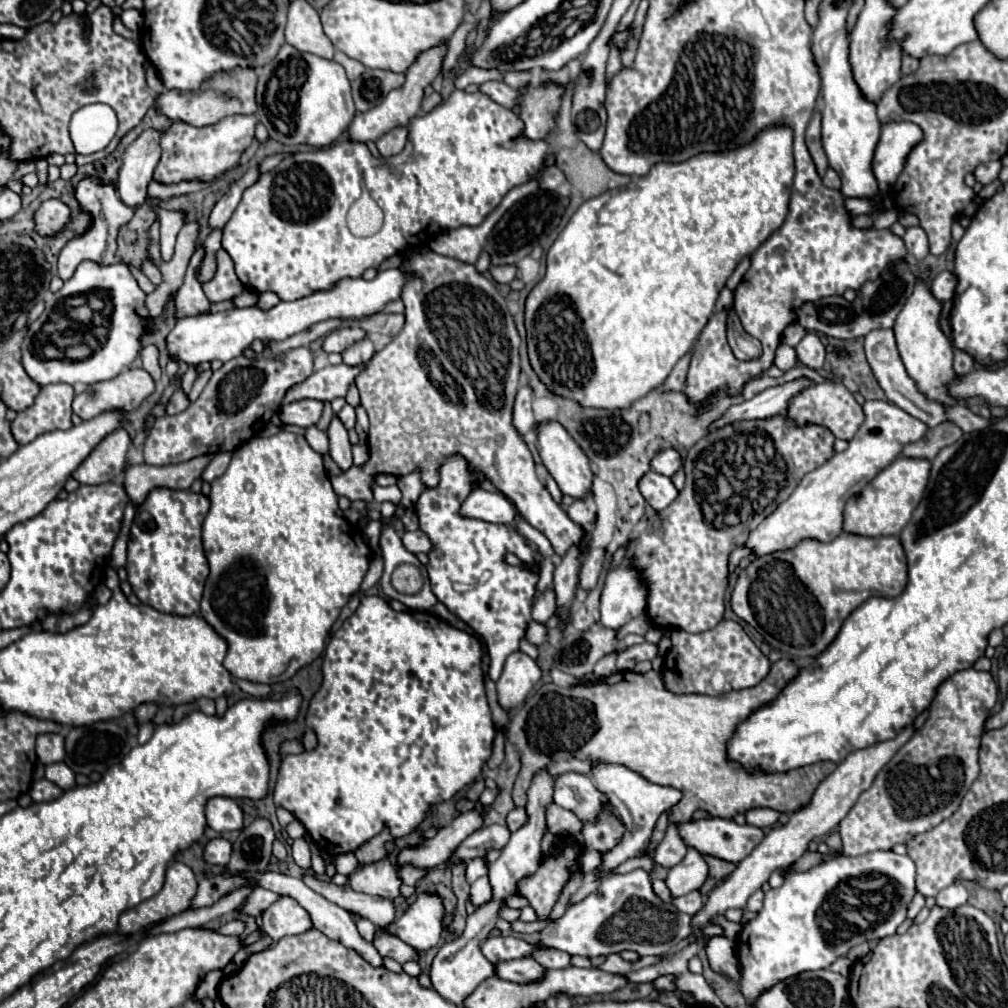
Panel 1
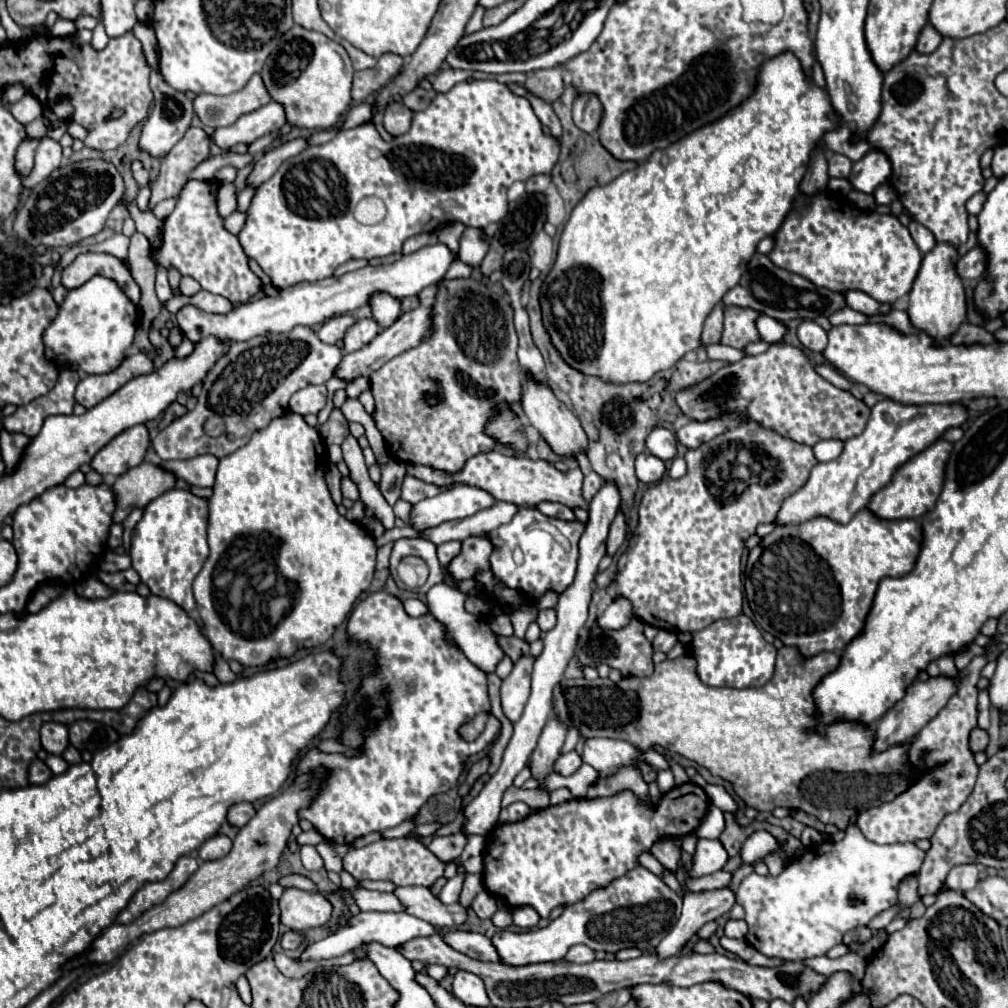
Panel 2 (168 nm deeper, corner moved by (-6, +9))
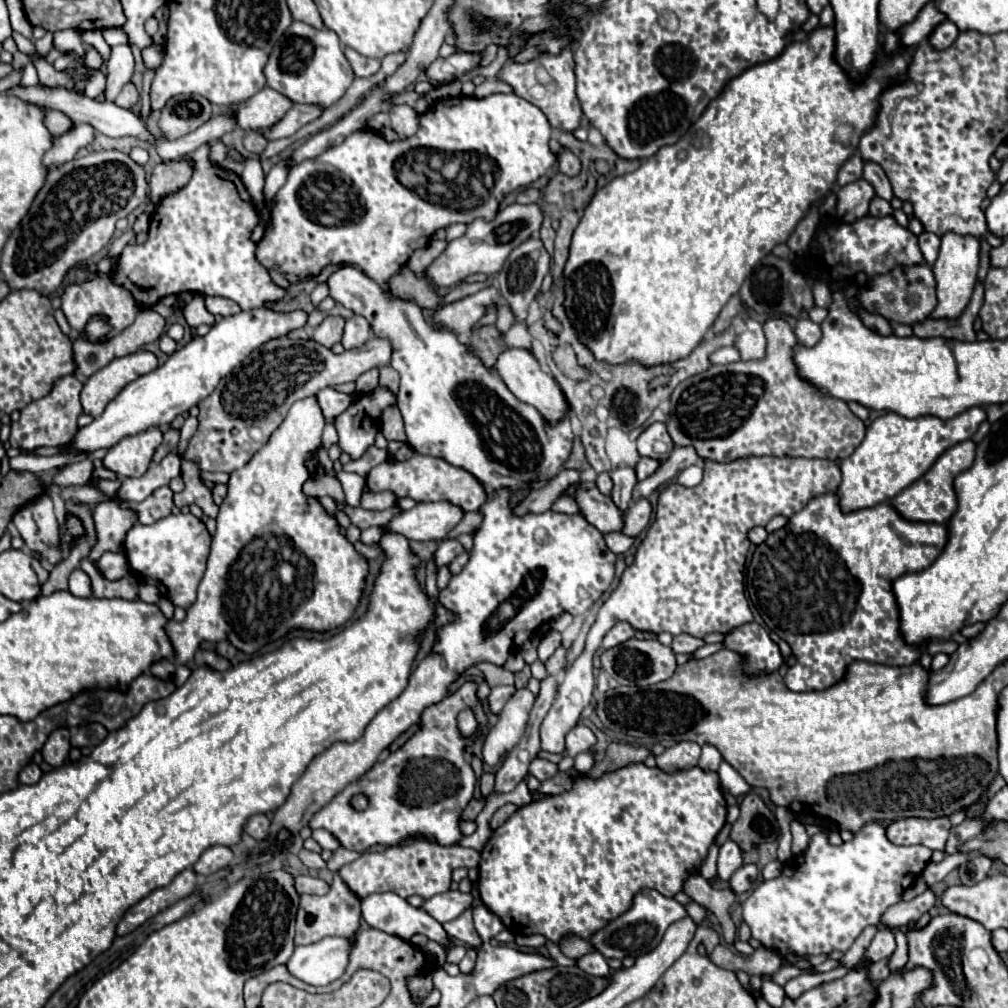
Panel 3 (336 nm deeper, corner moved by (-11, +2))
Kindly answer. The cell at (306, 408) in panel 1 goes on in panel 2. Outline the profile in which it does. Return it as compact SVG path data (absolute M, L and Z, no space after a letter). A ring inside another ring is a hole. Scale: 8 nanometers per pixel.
M308 385L296 391L290 399L290 411L298 415L318 413L326 405L326 385Z

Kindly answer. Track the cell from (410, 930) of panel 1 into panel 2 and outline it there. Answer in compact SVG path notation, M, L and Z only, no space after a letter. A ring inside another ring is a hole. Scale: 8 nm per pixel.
M358 913L350 919L348 927L340 927L336 929L332 935L310 943L304 951L302 951L302 959L328 959L328 957L338 957L344 955L352 949L358 949L362 943L370 943L370 941L378 941L386 947L400 947L402 943L416 939L416 937L430 937L434 935L436 929L418 917L412 917L408 913Z

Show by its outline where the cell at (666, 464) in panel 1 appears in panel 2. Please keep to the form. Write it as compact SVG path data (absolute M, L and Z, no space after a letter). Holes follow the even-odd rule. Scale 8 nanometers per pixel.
M656 427L648 439L646 439L646 449L656 455L662 461L670 461L676 457L676 449L678 449L678 441L674 437L672 431L668 431L666 427Z

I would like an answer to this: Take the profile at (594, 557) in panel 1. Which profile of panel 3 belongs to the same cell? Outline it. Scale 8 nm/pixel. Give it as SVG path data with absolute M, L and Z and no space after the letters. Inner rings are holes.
M641 498L639 502L633 502L627 512L625 512L625 528L623 534L627 536L639 536L643 532L643 528L649 524L651 520L651 504L647 498Z

